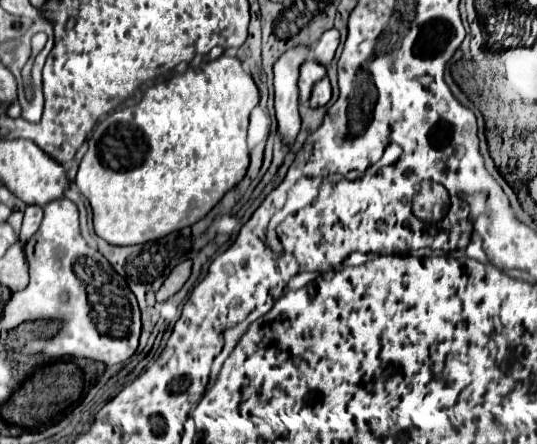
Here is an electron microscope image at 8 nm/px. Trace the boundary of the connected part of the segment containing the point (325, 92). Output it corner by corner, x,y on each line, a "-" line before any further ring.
321,79
321,83
317,83
317,87
313,87
313,95
309,99
311,107
321,107
321,105
327,105
327,101
331,99
331,83
329,79

